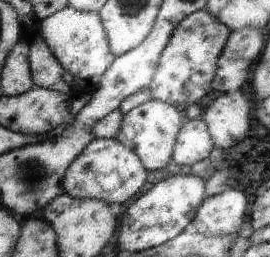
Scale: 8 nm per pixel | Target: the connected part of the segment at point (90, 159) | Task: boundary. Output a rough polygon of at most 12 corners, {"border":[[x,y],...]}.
{"border":[[94,139],[66,173],[78,199],[128,203],[148,181],[142,157]]}

